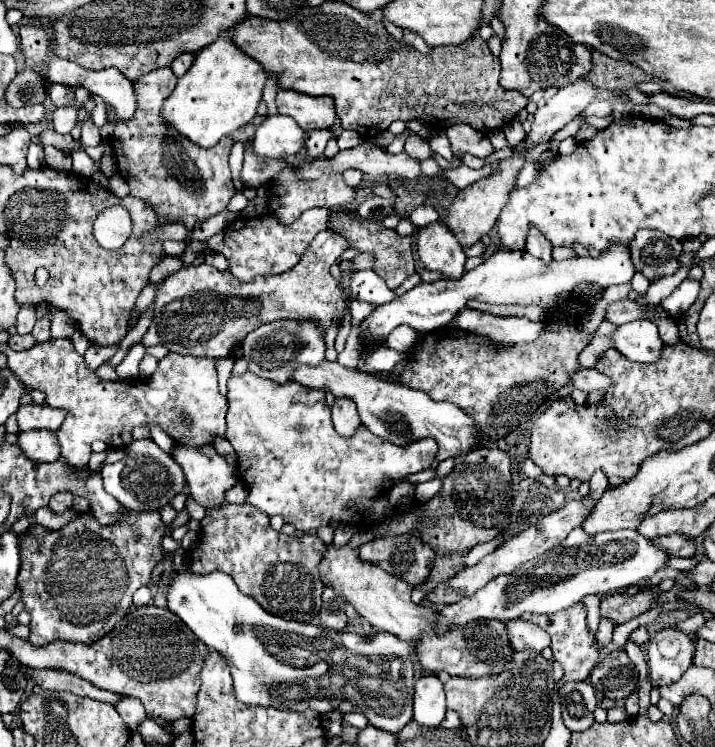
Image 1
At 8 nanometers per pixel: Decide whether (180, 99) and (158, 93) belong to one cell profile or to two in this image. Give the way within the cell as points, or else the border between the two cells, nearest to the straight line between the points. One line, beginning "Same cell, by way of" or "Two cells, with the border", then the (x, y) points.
Two cells, with the border (179, 78), (174, 92), (164, 101), (164, 119), (173, 128), (176, 128), (177, 132), (183, 133), (193, 144), (204, 149)

